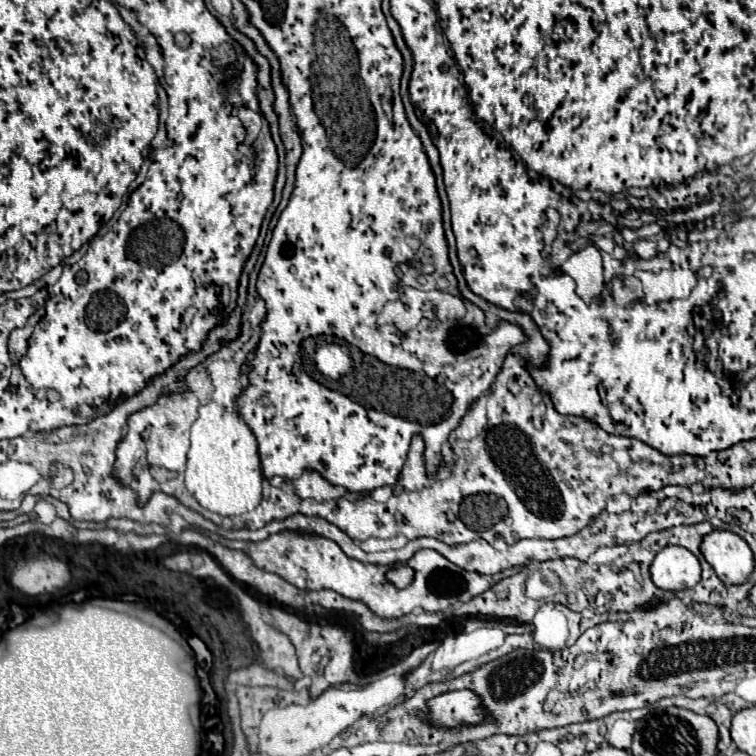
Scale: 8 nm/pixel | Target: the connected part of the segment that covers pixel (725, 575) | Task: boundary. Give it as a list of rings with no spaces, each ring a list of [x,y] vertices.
[[[712,531],[702,541],[702,553],[726,585],[742,585],[754,571],[754,553],[736,533]]]

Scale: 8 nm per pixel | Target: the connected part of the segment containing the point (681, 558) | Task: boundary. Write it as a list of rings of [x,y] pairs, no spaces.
[[[664,547],[652,567],[652,581],[660,587],[660,589],[668,589],[668,591],[682,591],[682,589],[690,589],[700,581],[700,561],[694,553],[690,553],[684,547]]]

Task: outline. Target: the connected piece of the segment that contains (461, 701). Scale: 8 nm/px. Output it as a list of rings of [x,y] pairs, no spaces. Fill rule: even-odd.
[[[450,691],[434,697],[430,703],[430,721],[440,727],[456,727],[460,723],[480,723],[484,709],[472,691]]]

